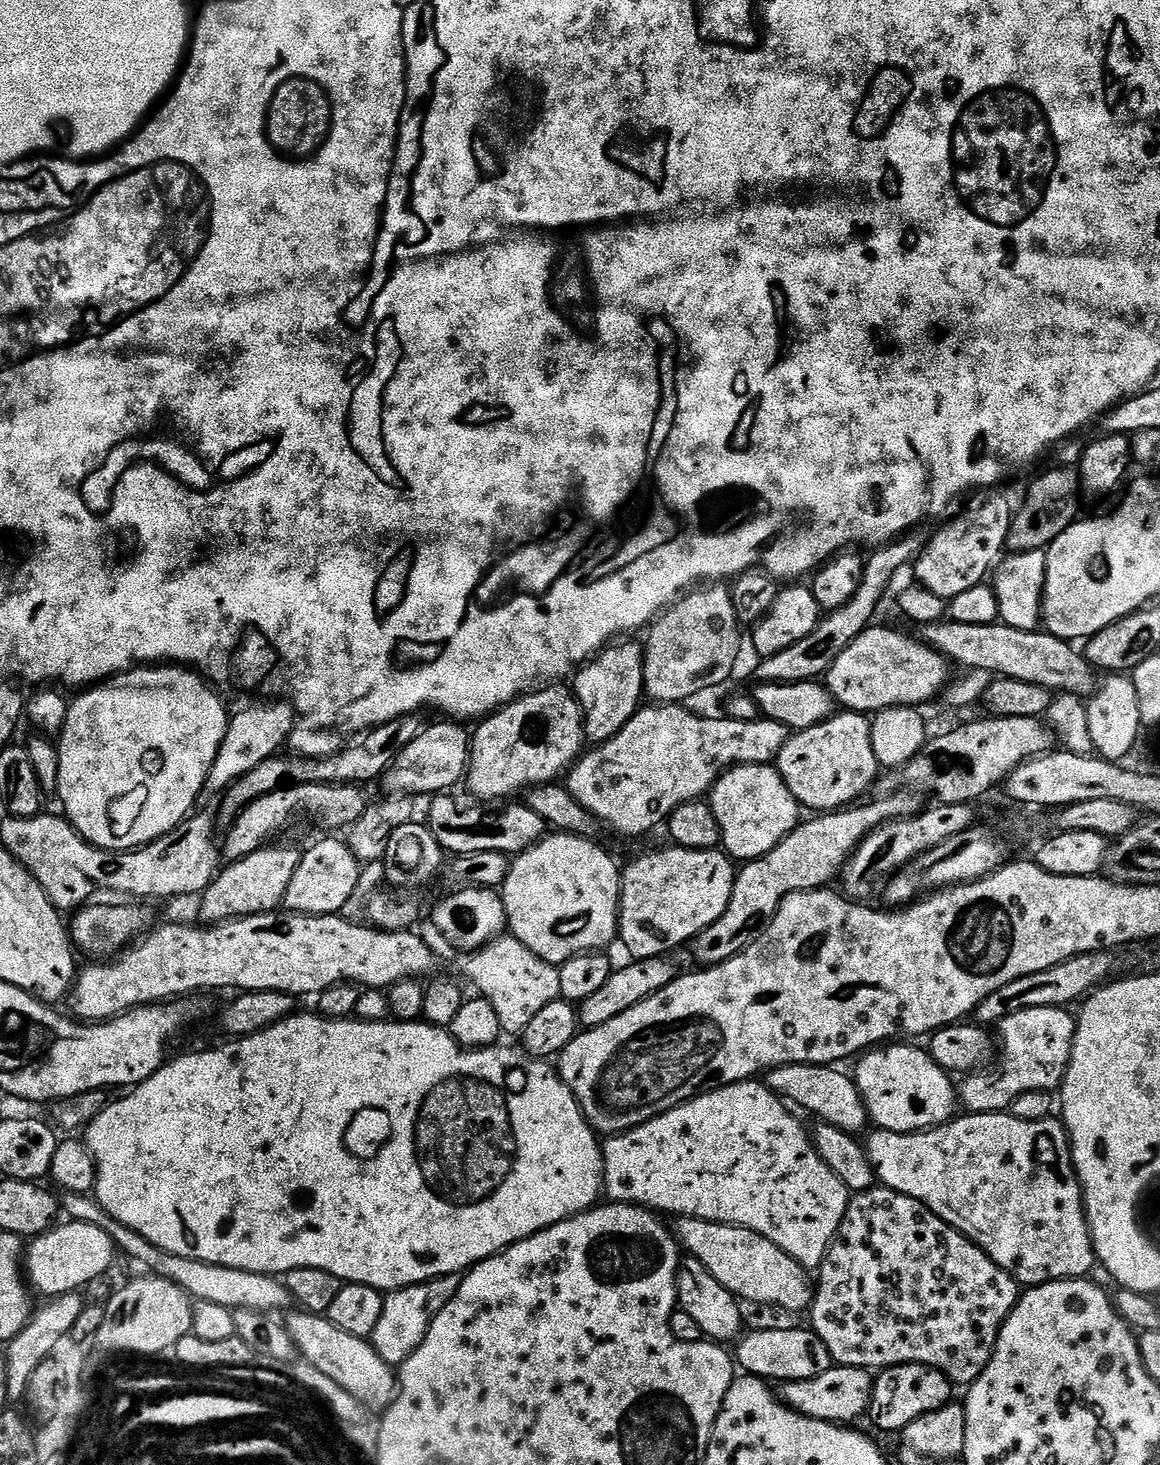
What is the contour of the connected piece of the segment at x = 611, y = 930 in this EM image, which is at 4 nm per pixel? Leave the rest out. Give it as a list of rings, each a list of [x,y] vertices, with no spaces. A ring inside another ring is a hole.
[[[566,832],[545,835],[535,846],[512,860],[512,868],[502,886],[507,931],[548,964],[559,966],[584,952],[607,949],[607,944],[617,939],[622,868],[602,845],[594,841],[586,836],[570,836]]]

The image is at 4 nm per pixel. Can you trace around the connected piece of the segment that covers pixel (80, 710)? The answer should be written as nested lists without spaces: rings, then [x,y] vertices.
[[[137,666],[130,672],[113,676],[87,690],[81,691],[80,696],[71,701],[68,706],[68,717],[65,726],[58,737],[58,782],[55,795],[60,796],[63,815],[72,823],[74,830],[88,844],[103,852],[130,852],[134,848],[143,848],[145,844],[162,838],[170,830],[174,830],[182,821],[187,820],[196,799],[204,792],[204,783],[214,766],[214,758],[222,742],[226,738],[226,730],[230,723],[230,711],[224,705],[225,697],[199,672],[188,666]]]

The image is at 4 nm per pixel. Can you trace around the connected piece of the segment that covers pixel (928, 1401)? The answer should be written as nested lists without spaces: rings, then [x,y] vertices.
[[[903,1364],[885,1368],[875,1377],[872,1385],[872,1400],[868,1404],[867,1415],[884,1432],[903,1433],[904,1427],[931,1412],[937,1412],[953,1403],[954,1385],[937,1368],[921,1364]]]

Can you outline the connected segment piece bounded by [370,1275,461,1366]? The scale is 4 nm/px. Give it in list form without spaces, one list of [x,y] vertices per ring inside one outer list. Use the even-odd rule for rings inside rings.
[[[459,1275],[439,1276],[436,1280],[427,1280],[387,1293],[382,1306],[382,1318],[378,1318],[378,1326],[370,1338],[376,1353],[390,1365],[403,1364],[406,1358],[414,1354],[414,1350],[418,1350],[418,1346],[422,1346],[434,1318],[447,1306],[450,1298],[454,1298],[460,1281]]]

